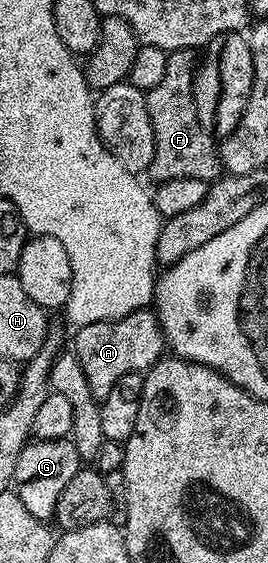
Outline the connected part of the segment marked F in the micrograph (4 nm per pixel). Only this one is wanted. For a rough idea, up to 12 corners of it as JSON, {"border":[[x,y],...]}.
{"border":[[170,50],[146,90],[159,181],[210,183],[216,138],[193,99],[197,57]]}

